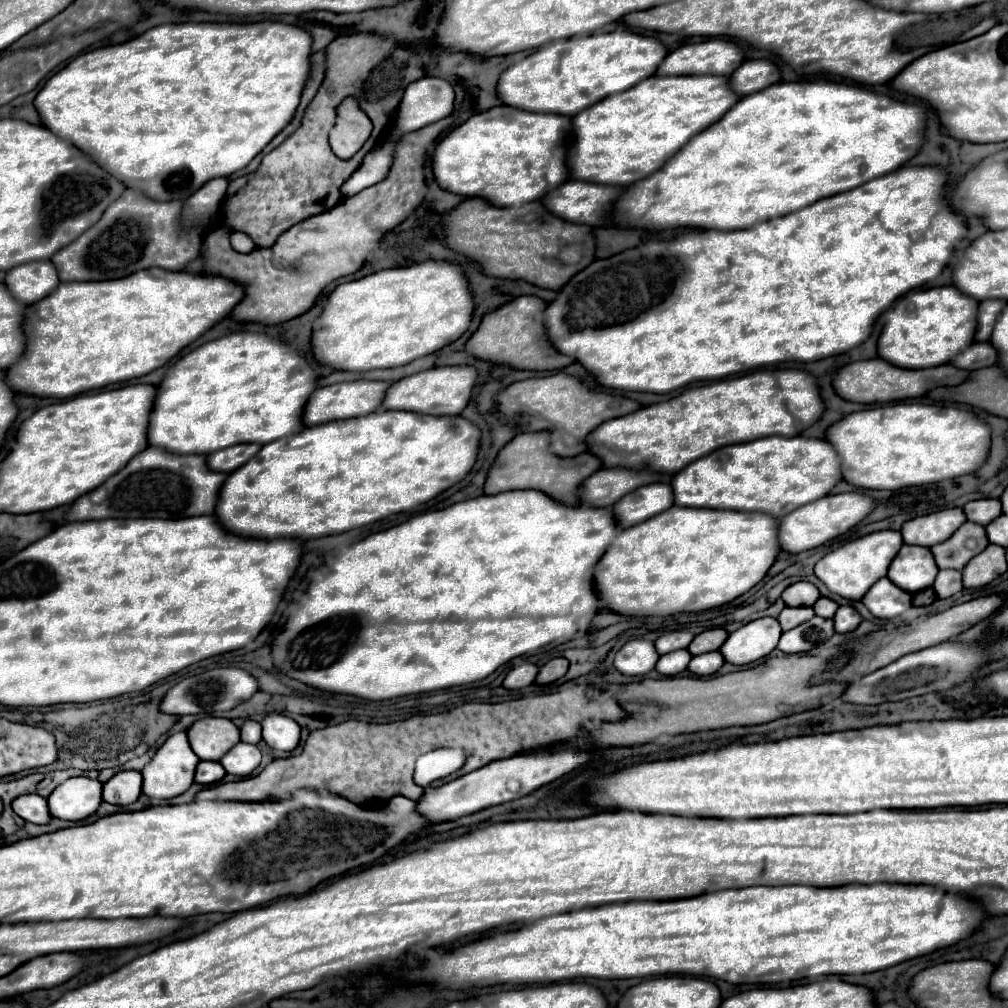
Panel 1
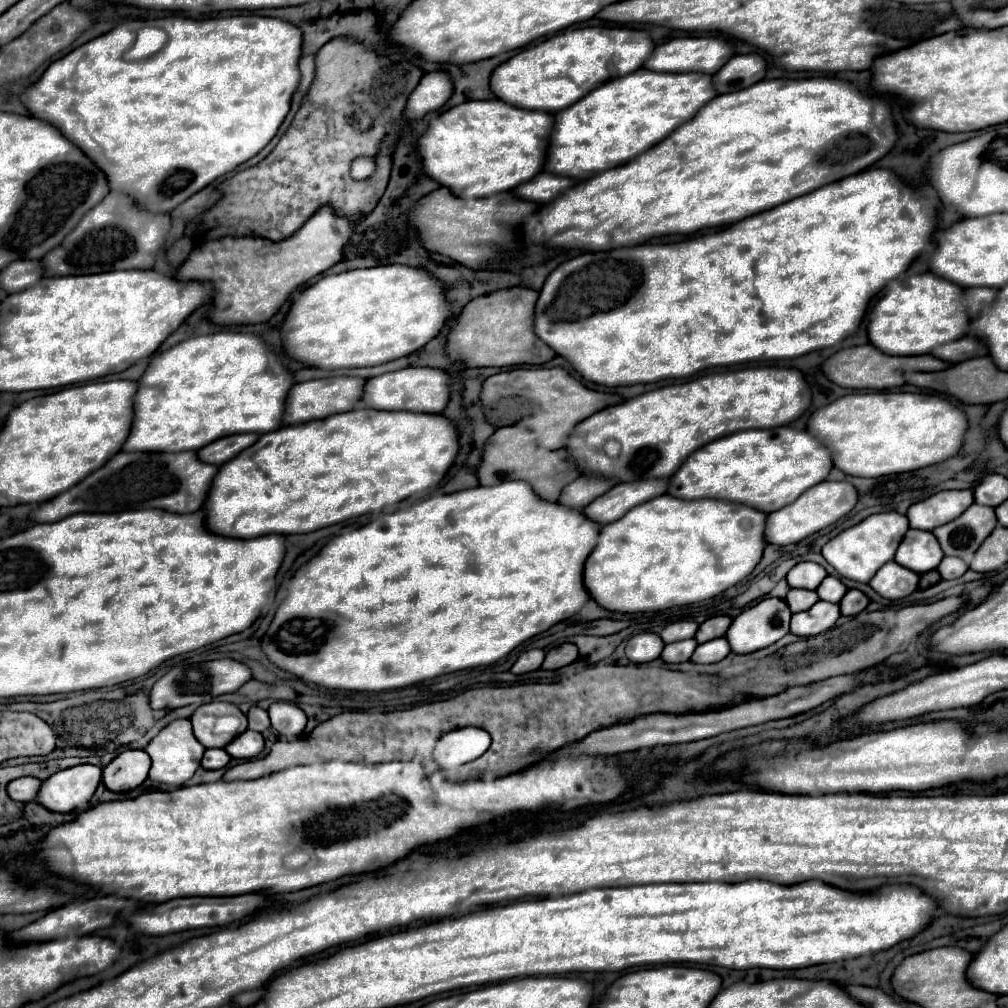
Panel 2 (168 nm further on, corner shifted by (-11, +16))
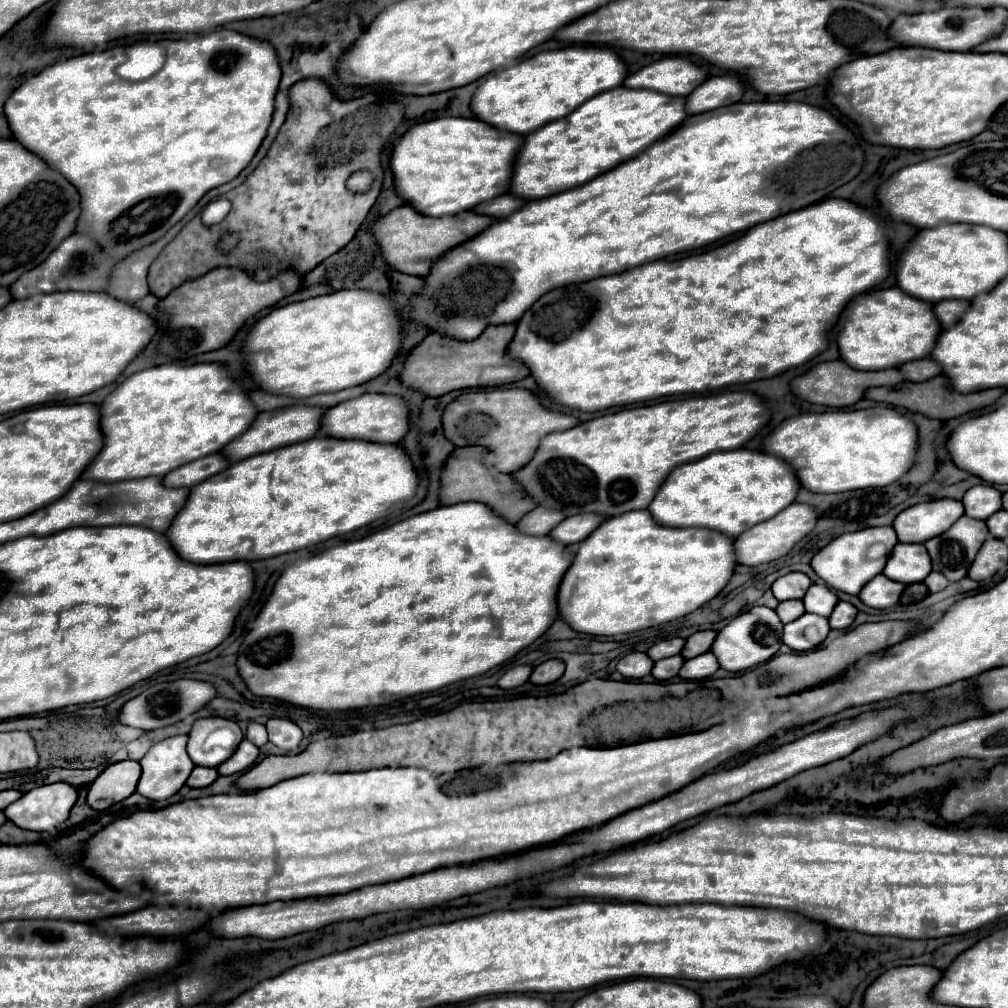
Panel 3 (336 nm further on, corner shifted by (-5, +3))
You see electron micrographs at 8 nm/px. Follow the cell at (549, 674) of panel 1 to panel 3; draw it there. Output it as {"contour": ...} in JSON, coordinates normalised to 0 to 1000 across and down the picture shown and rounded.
{"contour":[[[545,654],[529,664],[529,670],[525,676],[531,680],[545,680],[545,678],[553,676],[559,668],[561,668],[561,658],[555,654]]]}

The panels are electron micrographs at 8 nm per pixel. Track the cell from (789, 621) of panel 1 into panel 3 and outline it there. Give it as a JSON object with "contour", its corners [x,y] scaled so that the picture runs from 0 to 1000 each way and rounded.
{"contour":[[[785,594],[785,596],[775,596],[769,606],[771,606],[771,610],[775,612],[777,618],[785,618],[799,608],[799,602],[797,602],[797,596]]]}

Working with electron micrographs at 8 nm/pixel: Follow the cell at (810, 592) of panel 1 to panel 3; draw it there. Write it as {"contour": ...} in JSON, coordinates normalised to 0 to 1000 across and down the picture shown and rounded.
{"contour":[[[783,568],[779,572],[773,572],[767,578],[767,590],[777,596],[777,594],[795,594],[801,584],[807,580],[807,576],[799,568]]]}

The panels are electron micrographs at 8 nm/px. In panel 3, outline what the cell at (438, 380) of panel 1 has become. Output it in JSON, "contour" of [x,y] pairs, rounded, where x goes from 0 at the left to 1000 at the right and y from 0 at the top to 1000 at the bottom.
{"contour":[[[362,390],[358,394],[340,398],[322,408],[318,418],[318,428],[326,434],[336,436],[360,436],[360,438],[374,438],[374,439],[394,439],[406,428],[406,404],[400,394],[394,392],[380,392],[380,390]]]}

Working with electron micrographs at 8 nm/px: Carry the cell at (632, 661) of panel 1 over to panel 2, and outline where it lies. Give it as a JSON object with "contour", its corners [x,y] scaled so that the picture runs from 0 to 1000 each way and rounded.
{"contour":[[[638,627],[638,629],[628,631],[628,633],[622,637],[620,649],[622,649],[622,653],[624,653],[626,657],[638,659],[638,657],[646,657],[646,655],[654,653],[658,641],[660,641],[660,639],[654,635],[652,629]]]}

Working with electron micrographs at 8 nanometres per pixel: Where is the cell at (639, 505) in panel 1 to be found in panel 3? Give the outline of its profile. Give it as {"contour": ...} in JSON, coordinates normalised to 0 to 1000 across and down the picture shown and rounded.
{"contour":[[[594,509],[568,511],[568,513],[563,513],[561,517],[557,517],[545,531],[551,533],[553,537],[563,539],[563,541],[576,539],[582,535],[582,529],[588,529],[590,521],[596,521],[598,517],[602,517],[602,515],[596,513]]]}

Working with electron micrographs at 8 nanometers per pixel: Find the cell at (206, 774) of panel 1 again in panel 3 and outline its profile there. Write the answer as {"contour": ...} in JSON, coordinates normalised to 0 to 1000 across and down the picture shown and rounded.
{"contour":[[[193,761],[191,767],[189,767],[188,773],[186,773],[186,779],[188,779],[188,781],[205,781],[205,779],[209,779],[215,771],[217,771],[217,767],[215,767],[215,763],[211,763],[211,761]]]}

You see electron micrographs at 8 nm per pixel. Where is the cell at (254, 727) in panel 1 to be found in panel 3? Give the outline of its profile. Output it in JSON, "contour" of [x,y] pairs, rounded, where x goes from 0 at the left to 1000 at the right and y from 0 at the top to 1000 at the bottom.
{"contour":[[[247,715],[243,733],[247,733],[247,735],[249,735],[251,739],[255,739],[255,741],[261,741],[261,739],[265,737],[265,725],[263,725],[263,719],[259,719],[259,717],[255,717],[255,715]]]}

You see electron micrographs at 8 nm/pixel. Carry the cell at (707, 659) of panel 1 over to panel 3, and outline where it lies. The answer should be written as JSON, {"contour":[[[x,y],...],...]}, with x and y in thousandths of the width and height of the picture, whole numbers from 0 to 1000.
{"contour":[[[703,646],[703,648],[697,648],[693,652],[688,652],[686,656],[680,656],[678,664],[674,666],[674,672],[682,674],[682,676],[693,676],[693,674],[705,672],[711,664],[713,664],[711,652]]]}

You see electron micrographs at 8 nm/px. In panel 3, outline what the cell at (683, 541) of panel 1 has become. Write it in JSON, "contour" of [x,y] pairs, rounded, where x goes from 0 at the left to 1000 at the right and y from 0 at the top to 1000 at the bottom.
{"contour":[[[642,505],[606,513],[590,525],[574,543],[566,563],[555,580],[555,608],[576,628],[614,630],[680,612],[711,592],[729,566],[729,535],[703,525],[662,525],[650,521]]]}

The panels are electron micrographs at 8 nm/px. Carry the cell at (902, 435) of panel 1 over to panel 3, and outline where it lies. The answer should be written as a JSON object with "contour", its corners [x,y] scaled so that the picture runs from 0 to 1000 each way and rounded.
{"contour":[[[886,404],[797,410],[779,416],[757,439],[759,449],[783,457],[789,463],[795,481],[809,489],[836,489],[884,481],[908,461],[910,445],[910,422]]]}

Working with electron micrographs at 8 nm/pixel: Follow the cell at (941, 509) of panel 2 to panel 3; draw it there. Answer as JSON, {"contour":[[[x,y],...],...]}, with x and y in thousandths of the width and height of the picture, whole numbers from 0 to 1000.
{"contour":[[[930,495],[906,501],[894,507],[886,519],[894,539],[918,539],[938,529],[955,511],[955,499],[947,495]]]}

